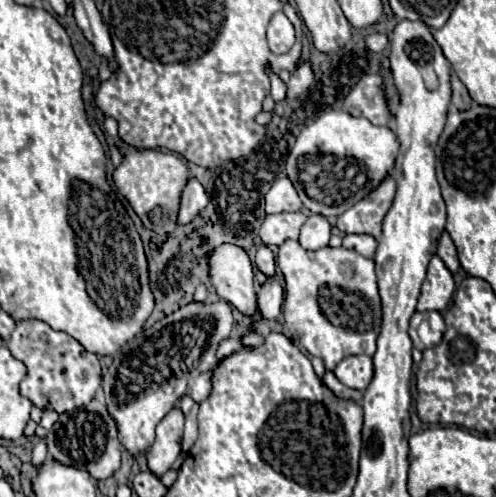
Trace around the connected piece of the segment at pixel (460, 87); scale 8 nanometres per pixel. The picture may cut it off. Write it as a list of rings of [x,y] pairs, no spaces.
[[[451,74],[451,88],[453,88],[451,104],[453,104],[455,108],[469,108],[469,104],[471,104],[471,96],[469,96],[465,84],[459,80],[457,74]]]

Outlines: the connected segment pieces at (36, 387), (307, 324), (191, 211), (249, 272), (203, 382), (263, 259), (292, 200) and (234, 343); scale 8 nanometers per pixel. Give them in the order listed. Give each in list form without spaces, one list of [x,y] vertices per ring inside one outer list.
[[[31,318],[17,322],[7,348],[27,366],[27,376],[21,382],[21,394],[43,410],[53,408],[57,412],[67,412],[85,406],[101,386],[101,366],[97,356],[87,352],[69,334],[55,332],[41,320]]]
[[[285,240],[277,252],[277,266],[285,278],[285,328],[293,338],[299,340],[301,348],[305,348],[311,356],[321,358],[327,370],[335,370],[335,366],[351,354],[373,356],[377,332],[381,328],[381,300],[377,294],[373,260],[347,248],[327,246],[321,250],[305,250],[297,240]]]
[[[189,176],[183,192],[181,192],[181,206],[179,206],[179,222],[187,224],[191,222],[205,206],[209,198],[205,194],[205,188],[195,176]]]
[[[221,244],[207,252],[207,264],[215,292],[239,312],[257,314],[253,266],[247,252],[235,244]]]
[[[201,372],[193,382],[191,382],[191,388],[189,388],[189,396],[195,400],[195,402],[203,402],[205,398],[209,398],[211,390],[213,390],[213,384],[211,384],[211,378],[213,378],[213,372]]]
[[[261,246],[261,248],[257,250],[255,264],[257,264],[257,268],[259,268],[267,278],[271,278],[271,276],[275,274],[275,254],[273,254],[267,246]]]
[[[287,176],[277,178],[271,186],[271,190],[265,196],[265,210],[267,214],[279,214],[279,212],[295,212],[301,210],[303,204],[297,196],[297,190],[293,188],[291,180]]]
[[[229,336],[221,346],[219,346],[219,350],[217,350],[217,358],[219,360],[223,360],[223,358],[227,358],[229,354],[233,354],[233,352],[239,352],[239,350],[245,350],[247,346],[239,340],[239,336]]]

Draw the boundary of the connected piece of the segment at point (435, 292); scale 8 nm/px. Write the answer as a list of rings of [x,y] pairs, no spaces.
[[[433,256],[427,268],[427,278],[421,288],[417,310],[419,312],[427,312],[427,310],[443,312],[453,296],[453,290],[455,290],[455,282],[453,282],[451,272],[445,268],[439,256]]]

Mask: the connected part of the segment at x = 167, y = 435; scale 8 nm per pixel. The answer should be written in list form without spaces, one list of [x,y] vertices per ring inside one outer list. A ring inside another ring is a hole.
[[[173,408],[165,420],[157,426],[157,438],[147,452],[147,466],[149,470],[161,478],[181,454],[181,440],[183,440],[183,412]]]

